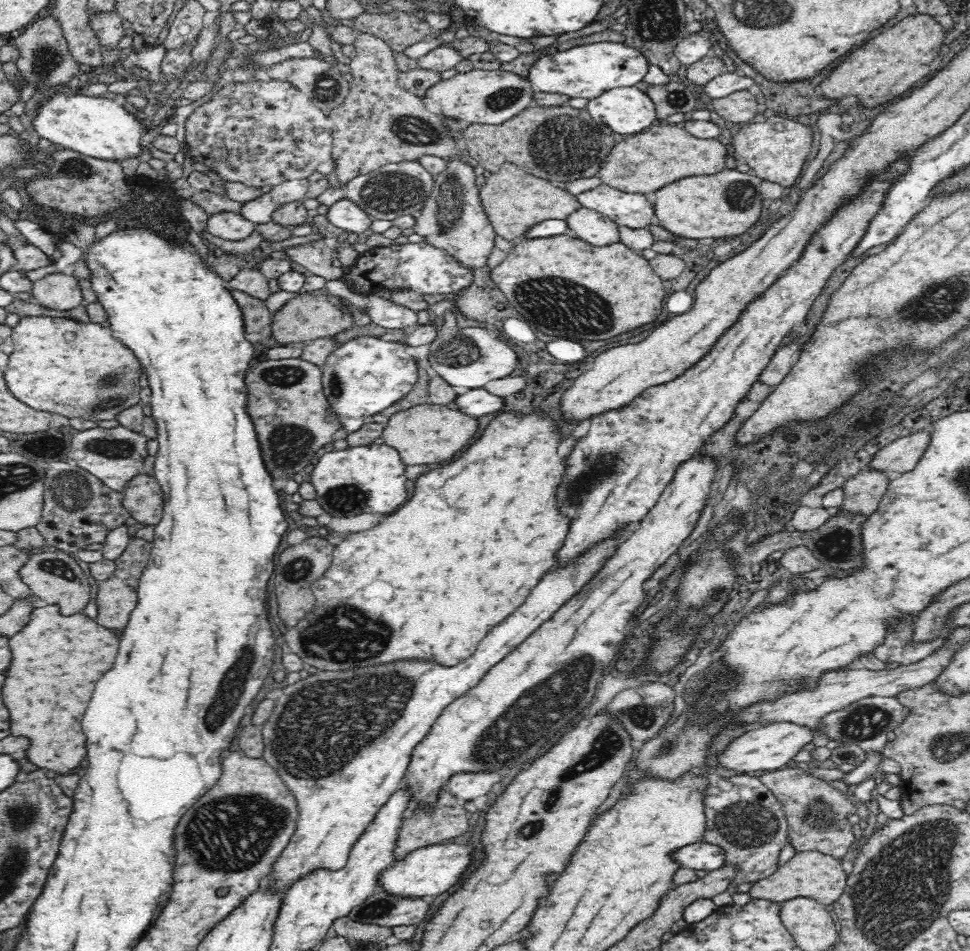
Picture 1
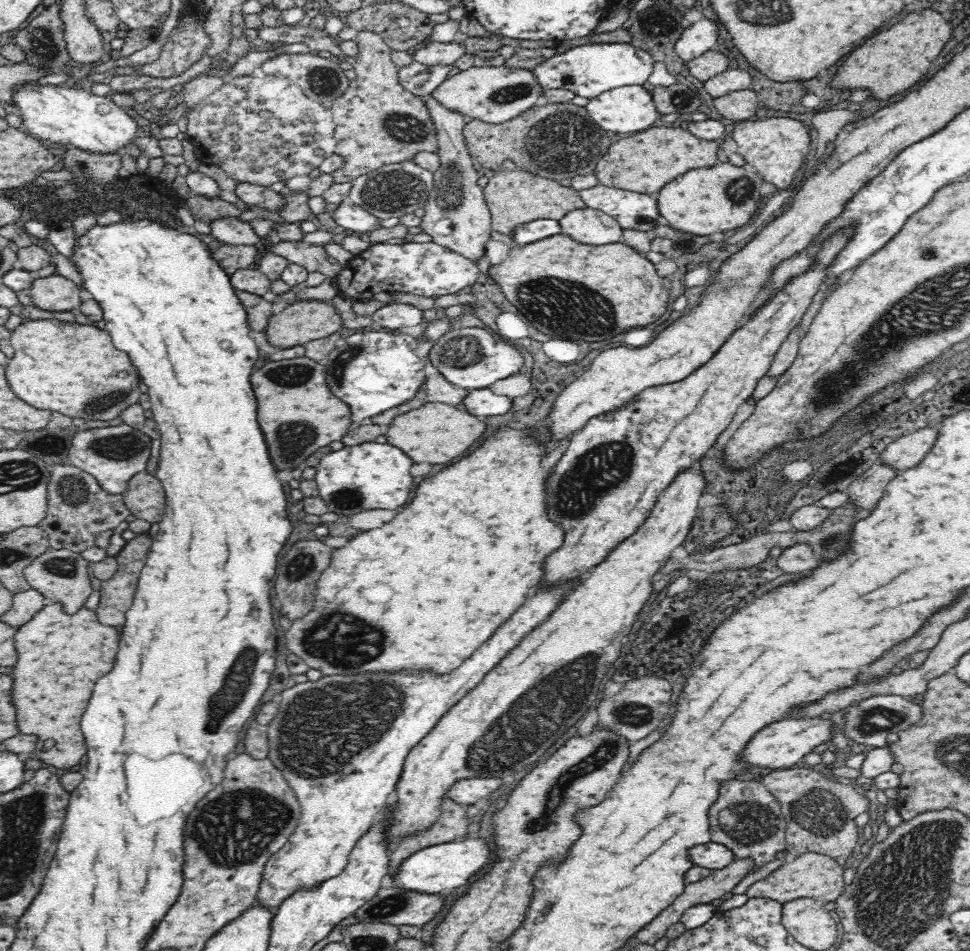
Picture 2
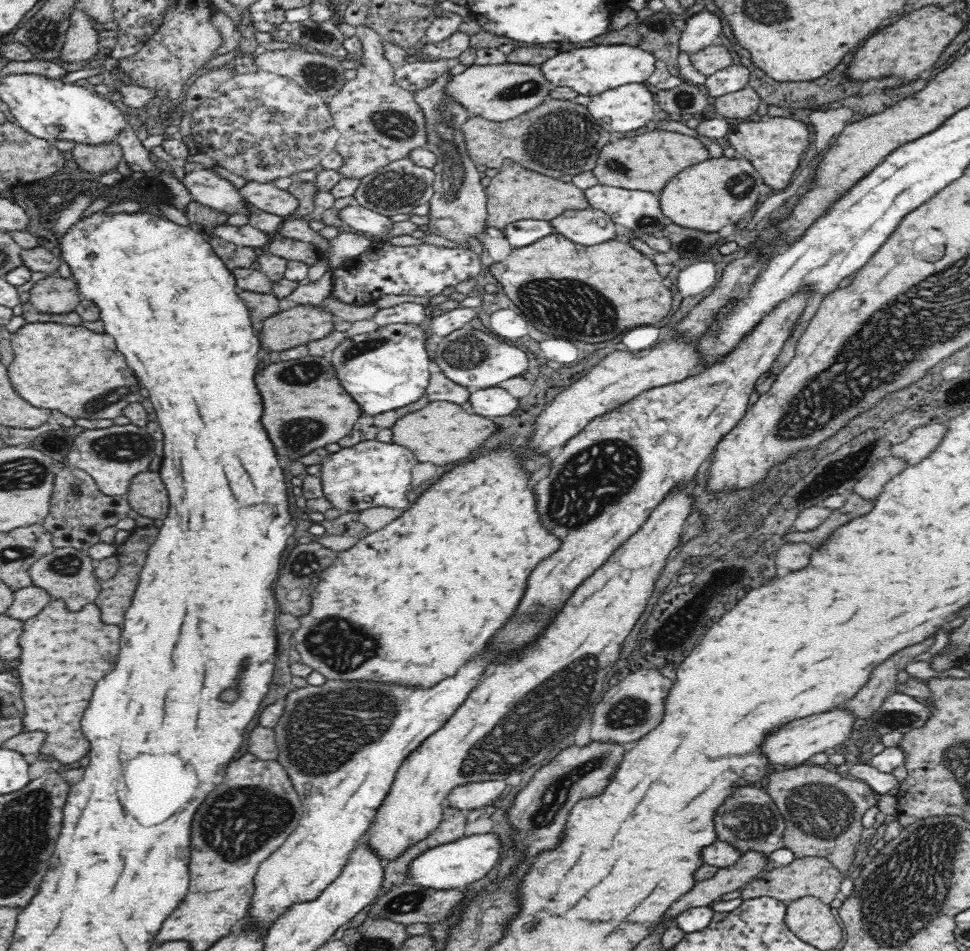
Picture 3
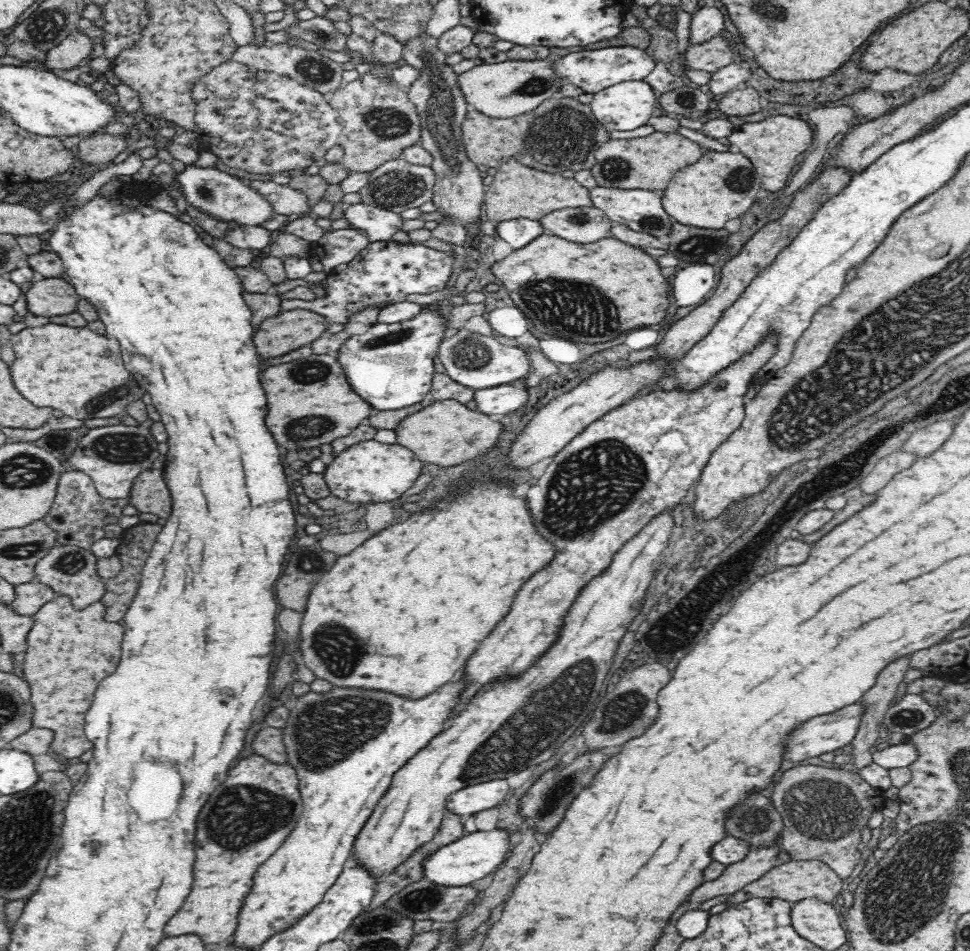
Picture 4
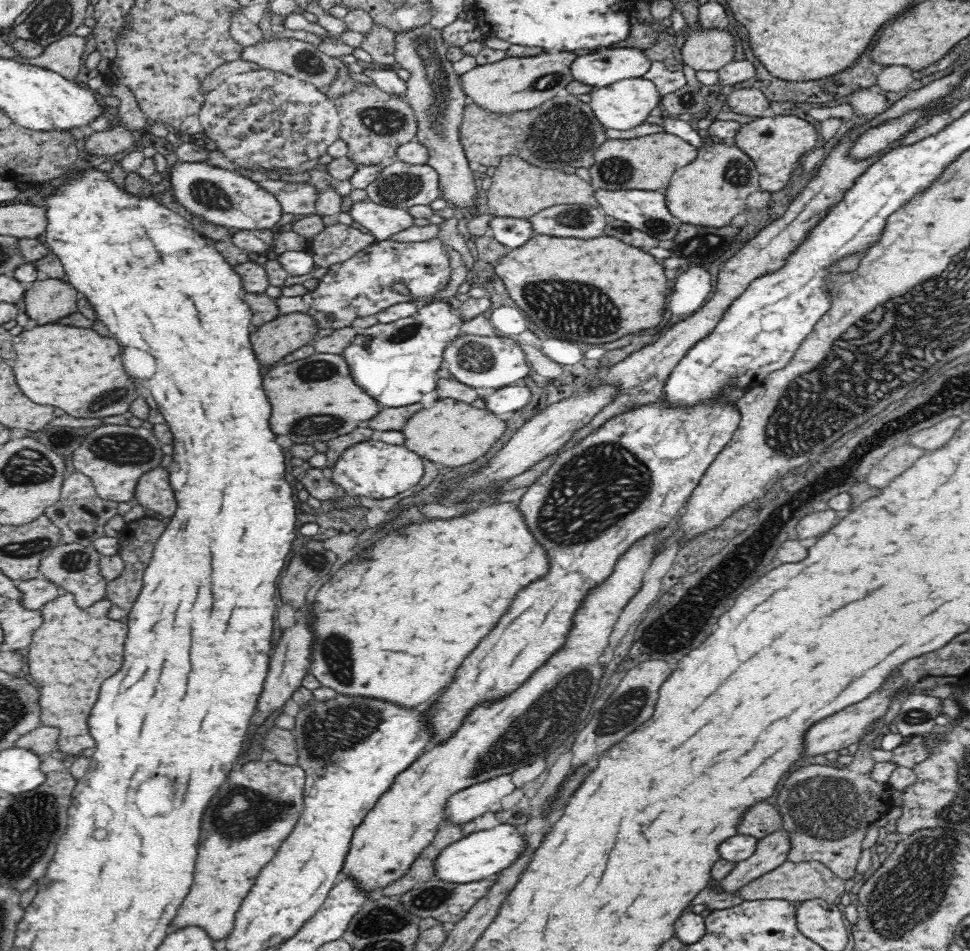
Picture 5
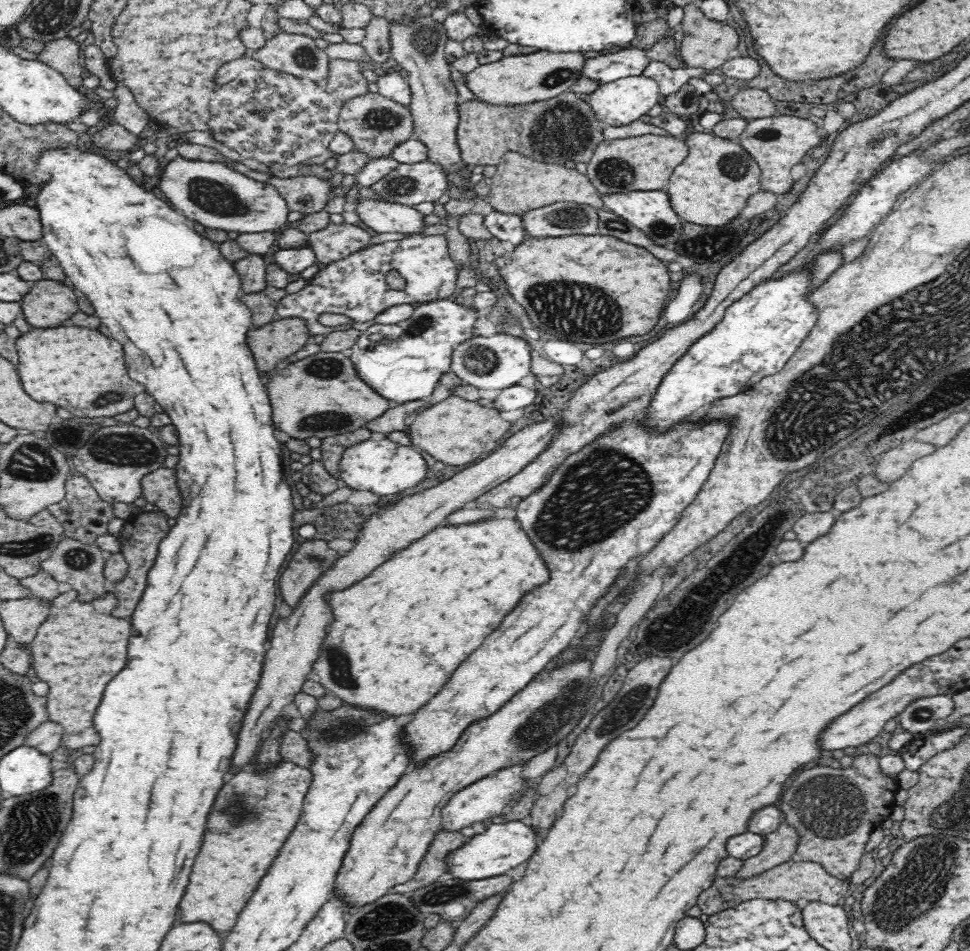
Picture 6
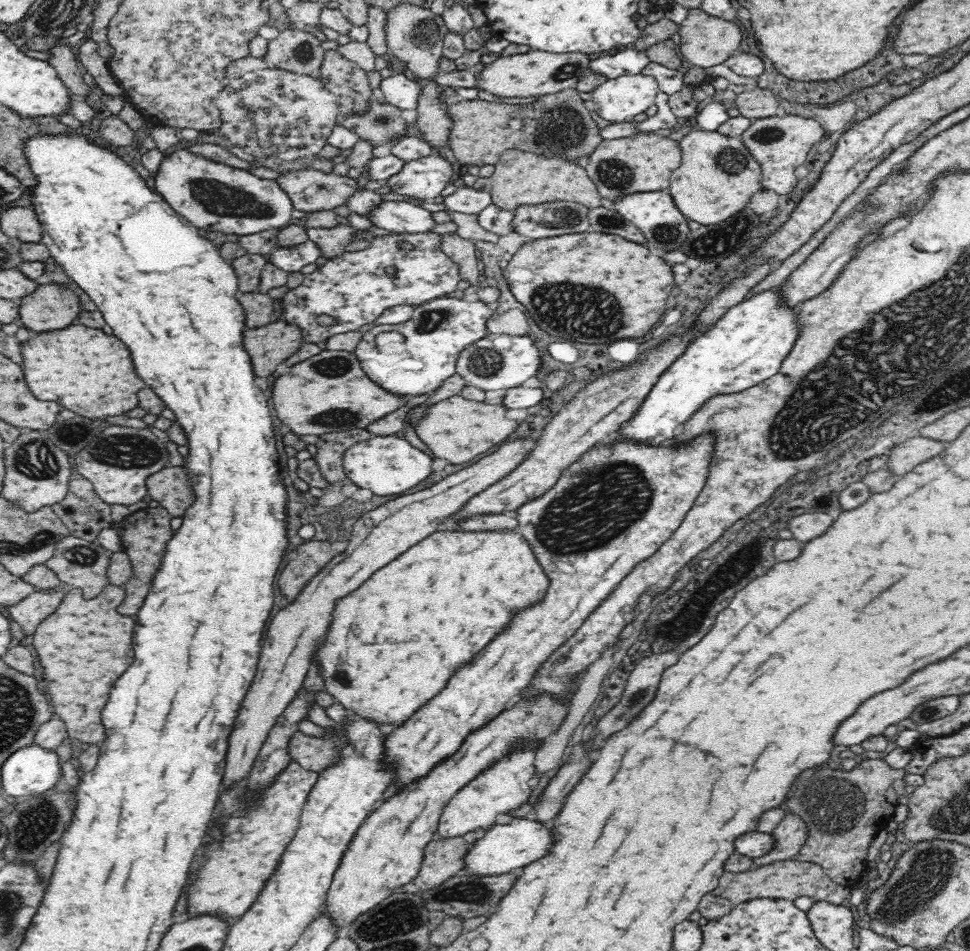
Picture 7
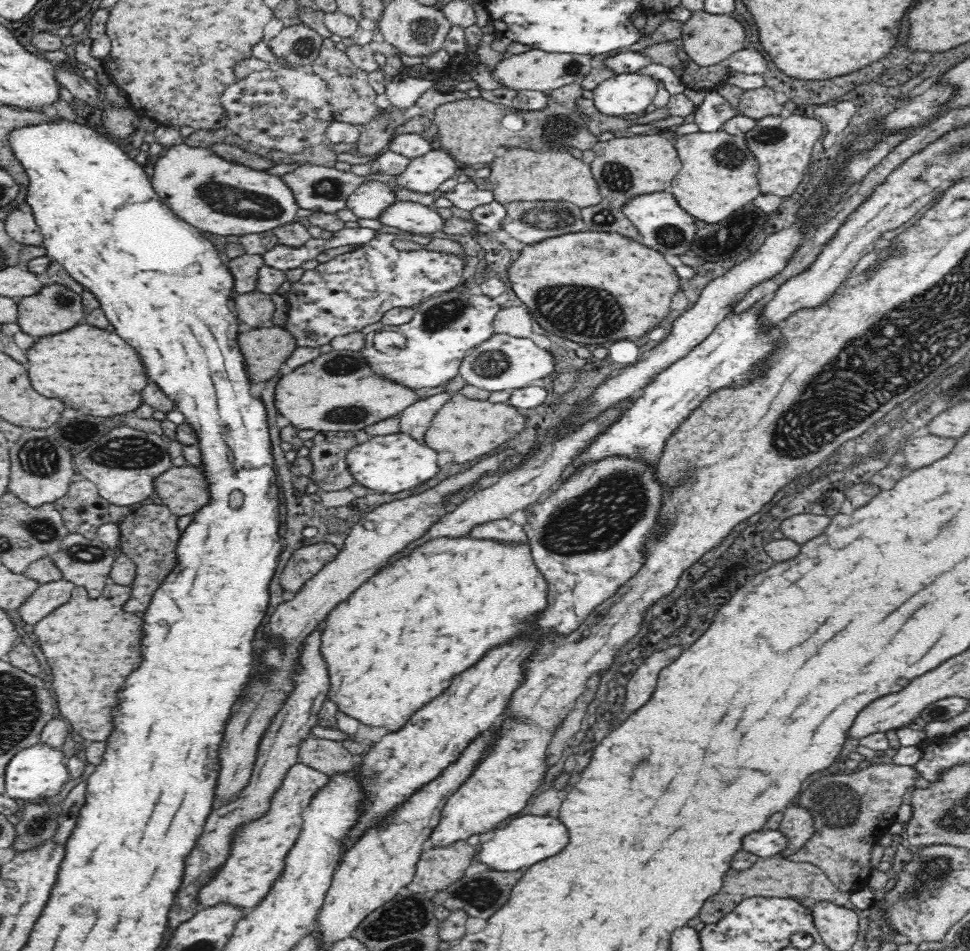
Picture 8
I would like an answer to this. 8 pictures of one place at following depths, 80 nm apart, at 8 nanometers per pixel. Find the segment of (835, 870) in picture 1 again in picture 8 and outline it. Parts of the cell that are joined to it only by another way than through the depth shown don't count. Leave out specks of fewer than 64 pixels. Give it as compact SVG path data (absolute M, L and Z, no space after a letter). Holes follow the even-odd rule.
M767 857L756 861L748 870L736 872L728 870L724 876L724 886L720 892L710 896L706 904L700 908L699 917L705 924L718 922L723 916L732 912L736 905L750 897L788 897L794 900L812 898L816 902L828 901L844 906L850 900L850 892L840 890L827 874L815 864L794 862L790 858Z

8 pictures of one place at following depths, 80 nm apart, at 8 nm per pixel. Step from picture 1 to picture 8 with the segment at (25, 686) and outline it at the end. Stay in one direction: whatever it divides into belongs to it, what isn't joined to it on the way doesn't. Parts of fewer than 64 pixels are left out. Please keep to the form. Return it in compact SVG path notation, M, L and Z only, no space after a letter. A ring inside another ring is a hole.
M111 582L104 587L98 598L90 598L84 587L74 587L70 600L53 610L44 620L34 626L34 634L38 636L42 654L52 672L52 688L56 694L60 718L68 721L72 732L79 734L84 740L100 742L107 740L114 728L112 723L112 708L116 704L116 692L124 686L128 674L138 668L142 662L140 642L142 642L142 618L136 614L122 612L122 604L130 598L130 586Z

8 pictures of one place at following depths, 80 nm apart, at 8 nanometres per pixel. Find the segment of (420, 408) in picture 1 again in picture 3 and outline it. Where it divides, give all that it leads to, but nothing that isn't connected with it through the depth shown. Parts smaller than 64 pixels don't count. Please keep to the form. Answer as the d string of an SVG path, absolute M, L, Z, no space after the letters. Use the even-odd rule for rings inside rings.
M430 402L426 408L406 414L400 420L396 420L390 429L392 430L392 443L412 450L418 462L434 462L438 466L444 466L444 464L470 456L476 446L482 446L482 442L490 438L496 426L494 422L482 416L462 412L462 408L452 402Z

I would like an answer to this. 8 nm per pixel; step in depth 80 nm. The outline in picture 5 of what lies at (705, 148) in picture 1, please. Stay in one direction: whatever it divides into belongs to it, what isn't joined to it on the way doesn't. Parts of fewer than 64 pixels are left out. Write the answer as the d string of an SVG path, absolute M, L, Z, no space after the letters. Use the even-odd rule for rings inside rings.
M666 131L632 138L610 139L594 152L595 163L589 168L591 184L596 189L634 190L668 188L672 174L696 158L696 148Z

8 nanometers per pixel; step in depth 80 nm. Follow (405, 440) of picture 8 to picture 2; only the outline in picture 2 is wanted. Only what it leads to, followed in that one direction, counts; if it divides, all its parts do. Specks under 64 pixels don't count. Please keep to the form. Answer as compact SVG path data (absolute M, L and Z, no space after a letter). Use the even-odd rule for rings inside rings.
M366 441L325 454L315 467L314 481L327 510L342 518L366 510L396 510L408 502L412 484L410 466L412 460L400 448L388 443Z

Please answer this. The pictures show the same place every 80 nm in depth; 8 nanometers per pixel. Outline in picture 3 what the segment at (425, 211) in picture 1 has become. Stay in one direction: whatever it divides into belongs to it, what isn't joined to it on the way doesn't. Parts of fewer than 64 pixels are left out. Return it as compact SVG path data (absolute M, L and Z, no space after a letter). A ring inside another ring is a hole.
M446 73L440 76L436 84L432 84L430 88L413 94L425 116L428 149L438 158L438 164L432 168L435 172L435 179L433 195L428 202L427 233L434 233L446 240L451 240L456 247L463 250L476 249L478 251L480 249L478 238L489 228L487 226L487 194L485 188L480 185L480 172L468 155L461 129L470 114L462 105L454 103L445 94L446 84L451 78L451 75Z

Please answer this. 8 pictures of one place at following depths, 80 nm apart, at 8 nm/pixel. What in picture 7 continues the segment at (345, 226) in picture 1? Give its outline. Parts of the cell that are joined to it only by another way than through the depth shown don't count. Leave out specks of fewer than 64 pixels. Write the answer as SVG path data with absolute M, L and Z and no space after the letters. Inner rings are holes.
M382 201L366 217L372 225L396 234L425 233L435 226L432 213L409 201Z

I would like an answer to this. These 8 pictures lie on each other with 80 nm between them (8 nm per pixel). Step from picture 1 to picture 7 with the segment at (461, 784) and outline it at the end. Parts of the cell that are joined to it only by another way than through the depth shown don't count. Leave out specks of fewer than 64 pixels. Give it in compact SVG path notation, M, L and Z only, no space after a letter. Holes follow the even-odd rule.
M516 747L508 756L502 757L494 768L488 768L474 780L471 780L464 788L461 788L443 808L436 837L454 838L463 836L470 830L483 828L487 831L492 825L498 814L506 814L510 810L520 808L520 804L526 802L526 798L532 792L533 783L537 777L534 776L534 749L522 749Z

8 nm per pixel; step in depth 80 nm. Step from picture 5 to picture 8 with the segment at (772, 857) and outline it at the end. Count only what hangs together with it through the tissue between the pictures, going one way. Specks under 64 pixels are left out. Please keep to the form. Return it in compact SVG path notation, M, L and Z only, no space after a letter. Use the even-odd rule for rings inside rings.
M800 807L784 810L778 831L786 837L786 848L774 856L786 859L798 852L814 834L814 825L812 824L814 824L812 813L808 809Z

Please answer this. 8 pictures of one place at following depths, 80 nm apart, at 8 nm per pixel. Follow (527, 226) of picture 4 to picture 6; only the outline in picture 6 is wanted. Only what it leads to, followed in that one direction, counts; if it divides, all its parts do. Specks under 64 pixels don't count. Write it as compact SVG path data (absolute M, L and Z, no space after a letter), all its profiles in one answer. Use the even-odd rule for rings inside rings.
M488 208L484 215L484 226L499 241L505 240L517 247L522 241L526 240L527 232L520 215L501 213L492 208Z

